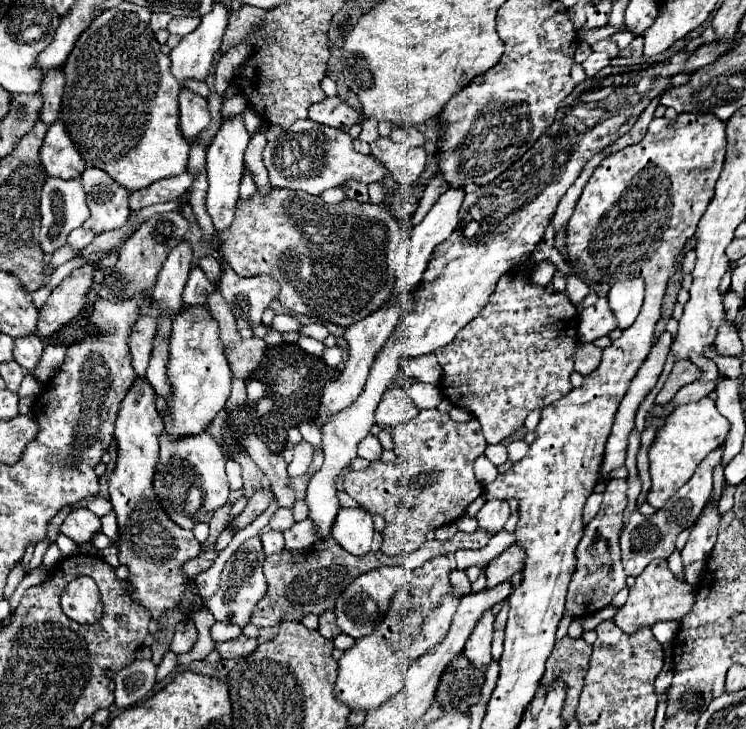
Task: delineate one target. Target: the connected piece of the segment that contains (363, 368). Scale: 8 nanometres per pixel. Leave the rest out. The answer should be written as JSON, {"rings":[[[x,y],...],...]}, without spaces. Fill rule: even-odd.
{"rings":[[[411,298],[409,300],[399,300],[397,304],[389,306],[389,308],[379,308],[377,312],[373,312],[371,316],[363,318],[361,322],[355,322],[353,326],[347,326],[345,328],[345,334],[343,338],[347,340],[347,350],[349,350],[349,360],[345,362],[345,370],[341,372],[341,376],[331,382],[329,386],[325,386],[323,390],[323,396],[321,396],[321,414],[319,414],[319,420],[315,420],[315,424],[319,428],[323,428],[323,424],[337,412],[341,412],[341,408],[345,410],[345,406],[351,406],[357,396],[361,394],[363,386],[365,386],[365,378],[369,376],[369,366],[373,362],[373,358],[377,356],[377,352],[383,348],[383,344],[387,342],[389,334],[395,330],[399,318],[403,316],[403,312],[411,306]]]}

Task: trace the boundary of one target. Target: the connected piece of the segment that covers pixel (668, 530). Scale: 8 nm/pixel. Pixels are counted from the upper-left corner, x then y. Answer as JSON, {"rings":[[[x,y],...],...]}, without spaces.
{"rings":[[[717,448],[713,450],[703,462],[701,466],[697,466],[693,478],[681,486],[681,490],[677,490],[677,494],[673,498],[667,500],[665,508],[659,510],[655,516],[649,516],[643,524],[635,524],[635,512],[629,516],[623,532],[621,532],[621,554],[623,554],[623,568],[625,568],[625,574],[627,576],[637,576],[645,570],[645,566],[655,560],[655,558],[669,558],[675,550],[675,540],[677,536],[695,524],[695,520],[699,518],[711,490],[713,490],[713,468],[715,464],[721,460],[721,454],[723,454],[723,448]]]}

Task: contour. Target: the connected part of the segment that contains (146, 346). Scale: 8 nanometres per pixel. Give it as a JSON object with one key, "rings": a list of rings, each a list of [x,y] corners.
{"rings":[[[147,316],[137,318],[131,330],[129,348],[133,356],[133,368],[139,376],[143,376],[147,370],[155,336],[157,336],[157,320]]]}

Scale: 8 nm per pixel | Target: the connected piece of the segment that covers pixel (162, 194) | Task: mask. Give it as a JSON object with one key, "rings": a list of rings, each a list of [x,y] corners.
{"rings":[[[179,174],[173,178],[165,178],[159,182],[153,182],[149,188],[131,192],[129,198],[129,208],[131,210],[141,210],[145,206],[151,204],[159,204],[159,202],[169,202],[169,200],[177,200],[193,182],[191,174]]]}

